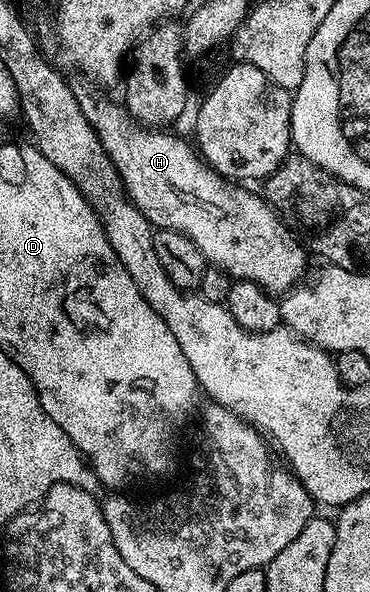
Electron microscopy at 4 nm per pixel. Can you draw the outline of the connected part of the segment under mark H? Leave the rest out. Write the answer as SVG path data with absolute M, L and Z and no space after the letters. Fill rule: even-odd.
M83 78L80 81L80 84L71 84L77 106L81 106L81 114L85 114L89 126L93 126L99 136L105 154L115 163L115 169L123 180L124 192L135 203L137 210L141 210L148 224L159 230L180 232L188 236L197 250L201 250L204 261L210 267L224 272L232 281L251 280L267 292L286 294L306 277L303 275L307 272L308 249L292 229L292 233L287 229L288 221L258 191L246 192L243 189L246 187L218 176L190 143L187 145L185 141L170 136L170 131L143 127L127 113L120 101L118 104L115 100L102 100L90 80Z

